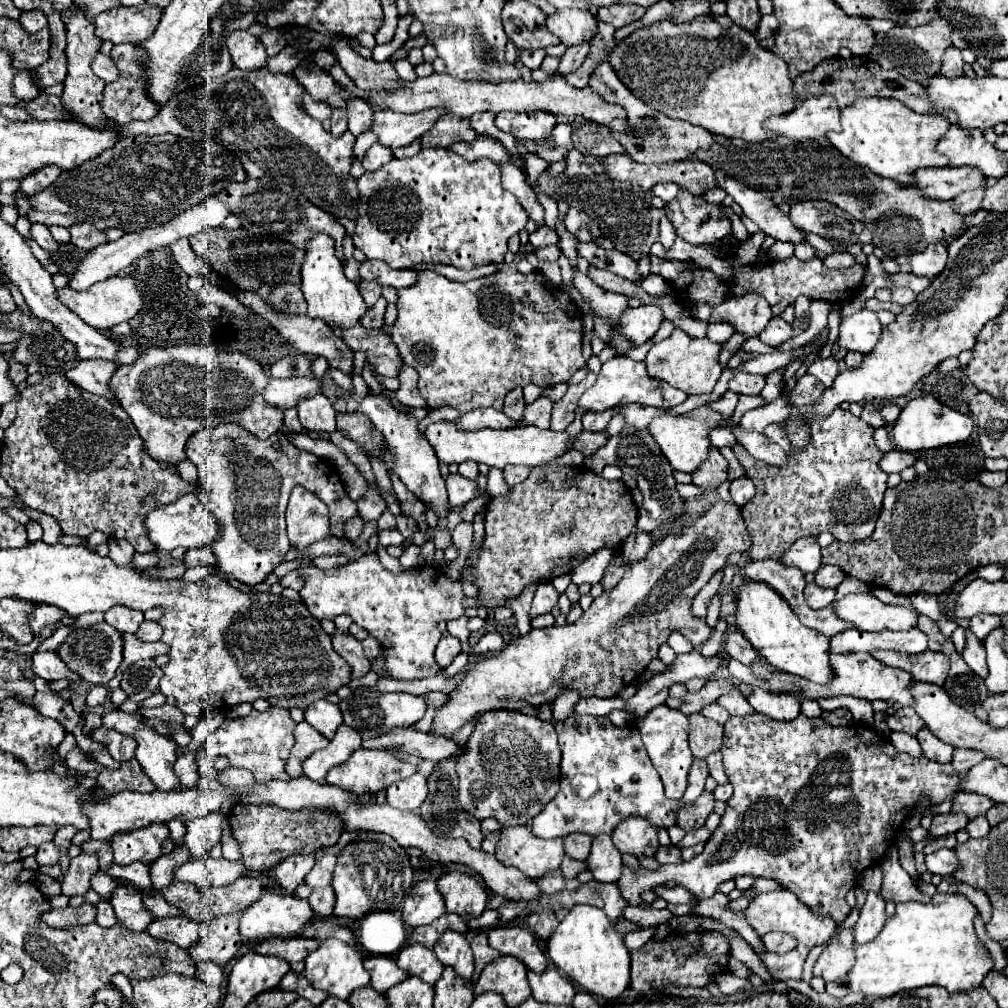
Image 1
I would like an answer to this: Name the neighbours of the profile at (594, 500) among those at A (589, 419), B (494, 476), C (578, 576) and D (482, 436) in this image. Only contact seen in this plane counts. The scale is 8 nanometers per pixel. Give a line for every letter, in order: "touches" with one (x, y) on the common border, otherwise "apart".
A: apart
B: touches (502, 495)
C: touches (592, 553)
D: touches (541, 464)

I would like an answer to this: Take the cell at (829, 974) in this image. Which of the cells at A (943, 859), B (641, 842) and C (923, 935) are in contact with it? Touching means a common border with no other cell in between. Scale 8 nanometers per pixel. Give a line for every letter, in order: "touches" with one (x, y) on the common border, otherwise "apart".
A: apart
B: apart
C: touches (853, 962)

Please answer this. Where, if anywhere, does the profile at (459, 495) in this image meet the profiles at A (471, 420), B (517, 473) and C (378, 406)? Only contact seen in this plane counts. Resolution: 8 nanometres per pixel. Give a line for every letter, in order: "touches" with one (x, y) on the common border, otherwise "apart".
A: apart
B: apart
C: touches (447, 495)

